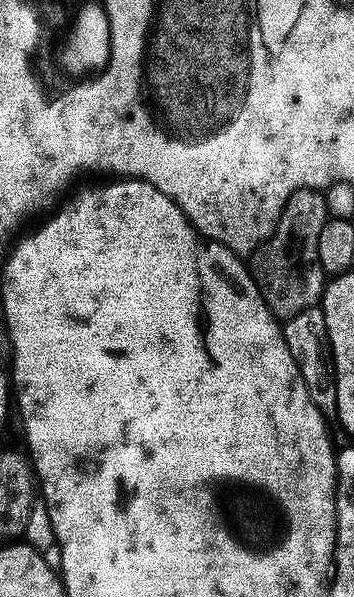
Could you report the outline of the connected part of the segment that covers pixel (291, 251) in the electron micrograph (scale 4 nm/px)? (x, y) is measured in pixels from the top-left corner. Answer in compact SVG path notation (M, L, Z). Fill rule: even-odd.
M294 190L285 200L281 216L267 241L250 255L249 269L265 304L276 318L286 320L305 312L305 308L320 305L325 287L325 275L317 256L317 239L328 220L327 205L318 190Z

